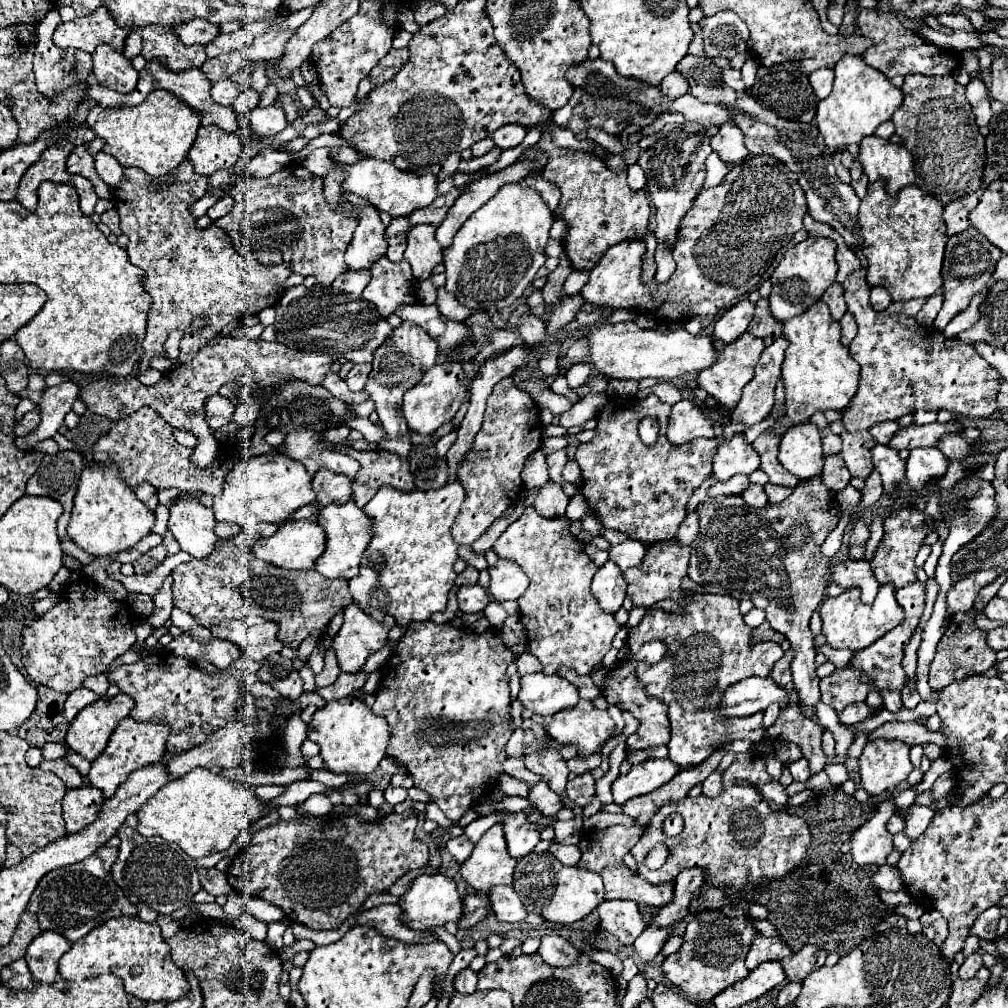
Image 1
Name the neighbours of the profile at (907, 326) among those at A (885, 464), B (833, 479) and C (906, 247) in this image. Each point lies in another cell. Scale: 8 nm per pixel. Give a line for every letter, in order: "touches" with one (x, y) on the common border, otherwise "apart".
A: touches (870, 455)
B: touches (845, 465)
C: touches (866, 280)

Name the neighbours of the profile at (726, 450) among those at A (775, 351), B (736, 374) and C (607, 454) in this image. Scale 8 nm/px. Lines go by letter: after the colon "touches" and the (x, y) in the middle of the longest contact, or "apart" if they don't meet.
A: touches (733, 436)
B: apart
C: touches (713, 457)

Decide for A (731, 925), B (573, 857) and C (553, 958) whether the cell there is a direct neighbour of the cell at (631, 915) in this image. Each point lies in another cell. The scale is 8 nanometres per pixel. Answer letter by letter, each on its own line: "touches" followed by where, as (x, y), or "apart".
A: apart
B: apart
C: apart

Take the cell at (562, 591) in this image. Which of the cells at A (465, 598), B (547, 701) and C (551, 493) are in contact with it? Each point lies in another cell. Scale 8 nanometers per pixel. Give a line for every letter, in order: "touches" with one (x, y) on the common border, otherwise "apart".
A: apart
B: touches (549, 674)
C: touches (545, 516)

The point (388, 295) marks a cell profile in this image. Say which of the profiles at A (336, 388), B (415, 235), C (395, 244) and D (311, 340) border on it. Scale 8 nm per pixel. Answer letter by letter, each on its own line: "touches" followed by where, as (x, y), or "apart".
A: apart
B: touches (411, 270)
C: touches (392, 260)
D: touches (374, 305)

